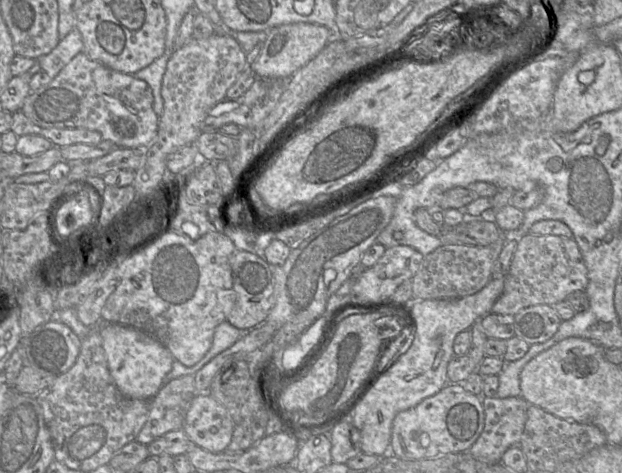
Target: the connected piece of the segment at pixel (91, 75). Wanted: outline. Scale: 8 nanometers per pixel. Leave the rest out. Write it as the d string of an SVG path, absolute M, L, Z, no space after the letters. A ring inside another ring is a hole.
M84 52L77 54L50 83L32 91L24 100L21 111L42 128L86 128L102 135L117 147L145 148L156 137L159 117L153 110L153 93L147 82L132 74L111 70L90 59Z

